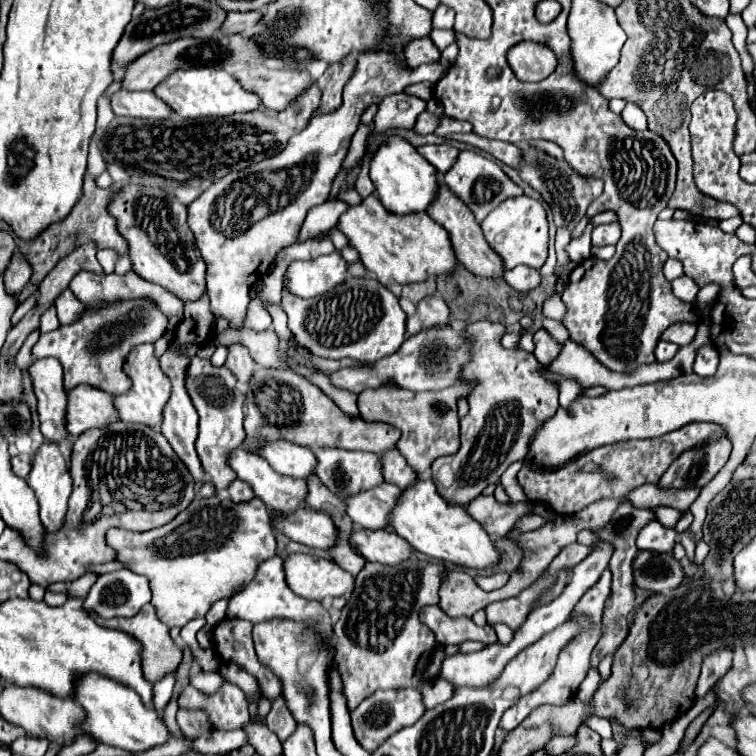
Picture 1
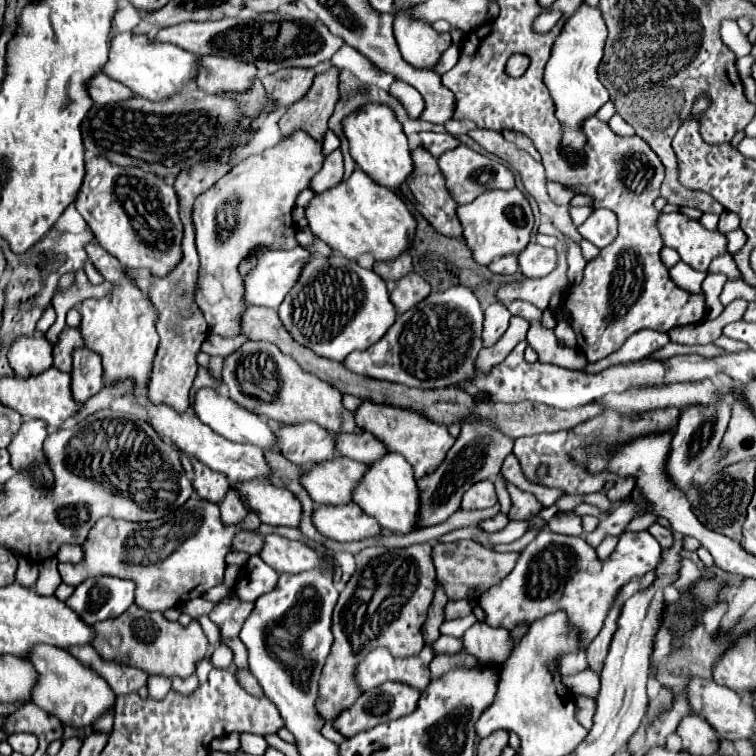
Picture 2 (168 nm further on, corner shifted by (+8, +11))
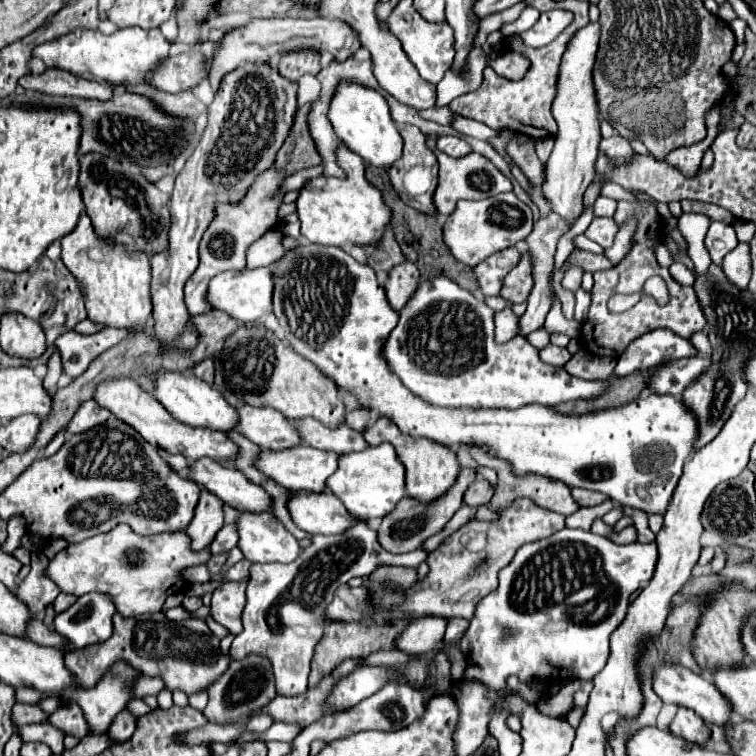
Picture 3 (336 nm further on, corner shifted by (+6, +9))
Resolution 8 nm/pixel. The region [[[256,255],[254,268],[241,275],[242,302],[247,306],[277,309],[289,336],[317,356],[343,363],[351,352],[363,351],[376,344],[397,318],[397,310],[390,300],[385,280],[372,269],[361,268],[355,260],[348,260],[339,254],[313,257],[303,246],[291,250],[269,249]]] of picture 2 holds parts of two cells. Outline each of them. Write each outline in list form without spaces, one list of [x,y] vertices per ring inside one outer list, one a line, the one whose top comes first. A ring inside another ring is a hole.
[[[296,246],[291,250],[266,250],[266,252],[258,252],[257,262],[252,270],[241,275],[242,283],[242,302],[247,306],[260,306],[266,308],[277,309],[282,301],[296,284],[300,276],[301,269],[310,258],[310,251],[307,247]]]
[[[339,254],[310,258],[277,311],[293,340],[317,356],[341,363],[351,352],[376,344],[397,318],[385,280]]]

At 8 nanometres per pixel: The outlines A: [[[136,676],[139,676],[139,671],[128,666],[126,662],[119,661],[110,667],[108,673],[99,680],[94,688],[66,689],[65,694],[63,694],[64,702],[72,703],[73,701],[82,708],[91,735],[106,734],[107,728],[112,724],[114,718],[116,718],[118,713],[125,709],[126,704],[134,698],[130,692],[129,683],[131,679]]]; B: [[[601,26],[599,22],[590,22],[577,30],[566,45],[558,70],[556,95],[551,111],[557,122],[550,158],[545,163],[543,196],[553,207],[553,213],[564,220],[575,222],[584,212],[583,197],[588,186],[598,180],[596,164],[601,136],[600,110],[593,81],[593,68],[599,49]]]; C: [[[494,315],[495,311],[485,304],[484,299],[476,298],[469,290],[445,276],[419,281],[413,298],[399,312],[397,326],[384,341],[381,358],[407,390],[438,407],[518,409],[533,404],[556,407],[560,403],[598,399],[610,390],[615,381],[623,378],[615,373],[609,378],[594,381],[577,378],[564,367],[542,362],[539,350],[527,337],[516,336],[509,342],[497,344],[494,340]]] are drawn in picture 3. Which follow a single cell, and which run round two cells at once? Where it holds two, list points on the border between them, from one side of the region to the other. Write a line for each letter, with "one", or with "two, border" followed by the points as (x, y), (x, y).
A: one
B: one
C: one

